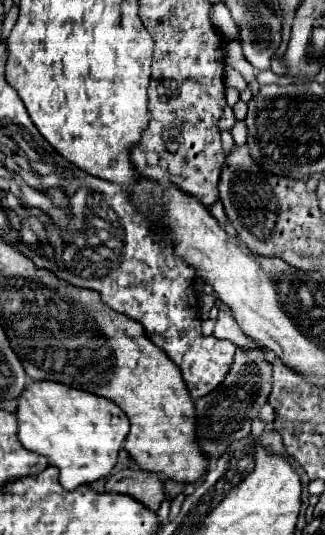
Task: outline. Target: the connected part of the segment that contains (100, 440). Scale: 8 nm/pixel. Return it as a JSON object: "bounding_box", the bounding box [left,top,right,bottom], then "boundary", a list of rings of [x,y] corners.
{"bounding_box":[18,382,130,490],"boundary":[[[32,382],[18,398],[18,438],[24,448],[42,454],[60,470],[66,490],[106,478],[130,430],[128,416],[110,400],[58,382]]]}

